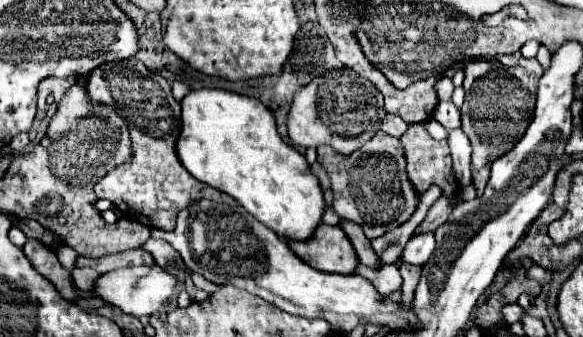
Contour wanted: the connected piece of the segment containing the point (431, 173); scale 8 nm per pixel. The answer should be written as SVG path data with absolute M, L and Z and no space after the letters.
M408 125L408 131L400 137L402 147L406 151L406 169L408 169L408 181L416 189L416 193L422 197L428 187L438 185L442 187L442 197L452 197L458 193L458 183L452 173L452 159L450 149L446 141L436 141L428 135L428 131L422 125Z

